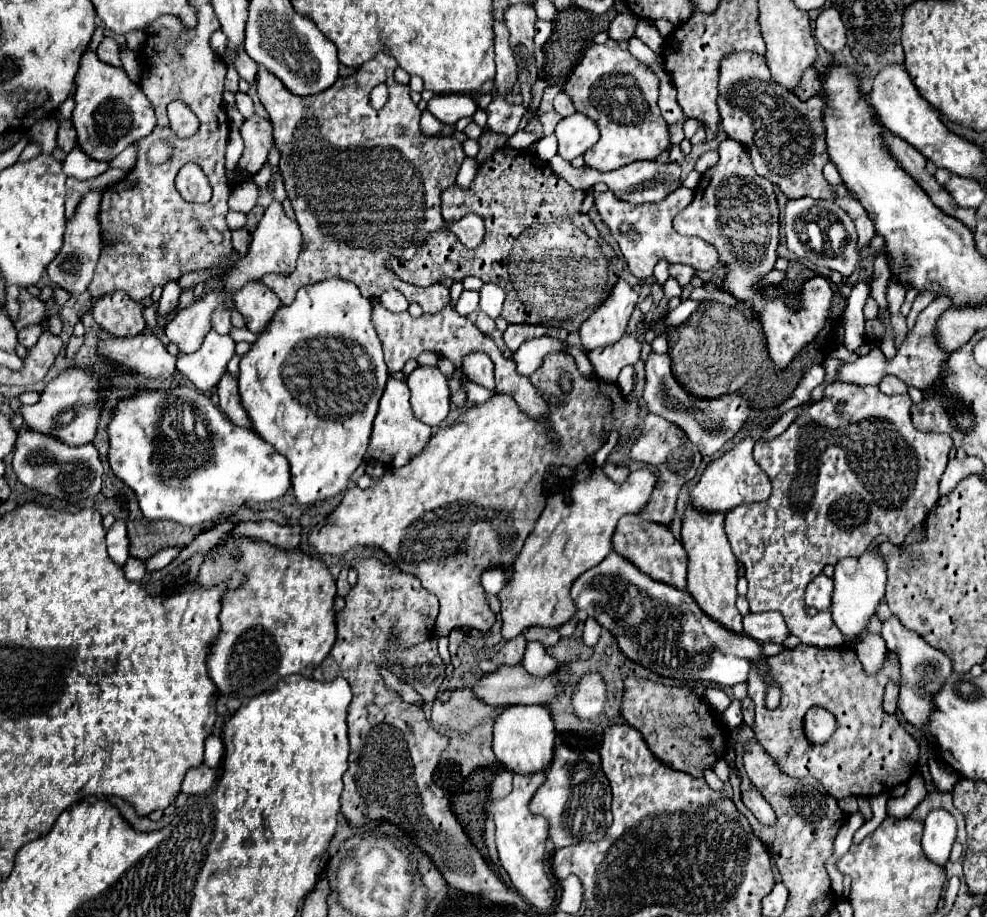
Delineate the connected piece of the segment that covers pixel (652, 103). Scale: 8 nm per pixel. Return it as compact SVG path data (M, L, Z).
M615 40L591 44L569 76L563 92L571 96L575 110L593 118L601 130L599 142L585 152L587 166L603 172L615 170L635 160L655 160L669 148L667 122L657 106L659 78L629 50L619 48Z

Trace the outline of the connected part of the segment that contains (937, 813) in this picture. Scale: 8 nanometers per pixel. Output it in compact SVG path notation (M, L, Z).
M931 810L925 818L923 852L929 860L945 866L955 842L955 818L947 810Z

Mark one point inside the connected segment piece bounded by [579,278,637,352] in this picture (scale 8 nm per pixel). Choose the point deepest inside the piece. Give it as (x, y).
(606, 325)

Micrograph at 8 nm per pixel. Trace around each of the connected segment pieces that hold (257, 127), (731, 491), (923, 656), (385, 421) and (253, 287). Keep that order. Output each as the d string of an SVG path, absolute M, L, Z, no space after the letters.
M253 114L243 122L239 132L245 148L237 162L237 172L243 178L253 178L263 168L263 162L267 162L267 154L273 148L271 124L267 118Z
M747 436L731 450L727 450L721 458L709 462L709 466L705 468L699 482L689 494L691 506L695 506L697 510L703 510L705 514L713 514L713 512L727 512L731 510L729 506L737 506L743 502L767 500L771 494L771 482L767 474L759 468L759 464L753 460L753 446L755 446L755 440Z
M897 618L883 620L881 636L885 638L887 648L895 650L899 654L899 662L903 666L903 686L899 686L901 688L899 710L917 730L921 730L925 734L929 750L933 752L933 742L929 740L929 736L925 732L925 722L931 714L929 700L931 700L931 694L941 686L943 678L947 678L947 674L951 674L951 660L939 650L931 650L931 646L927 646L927 642L923 642L923 638L919 638L917 634L911 634L909 630L903 630L903 626Z
M389 378L385 392L381 396L381 402L379 402L379 412L377 412L375 422L373 422L369 448L363 456L363 460L365 462L377 460L377 462L399 468L399 466L405 466L415 454L419 454L419 450L423 450L423 446L429 442L429 438L431 438L431 428L413 416L413 410L409 404L407 382Z
M261 280L249 282L233 292L233 308L241 312L245 326L255 334L265 328L265 324L271 320L271 314L275 314L279 306L279 298L275 298L275 294Z

